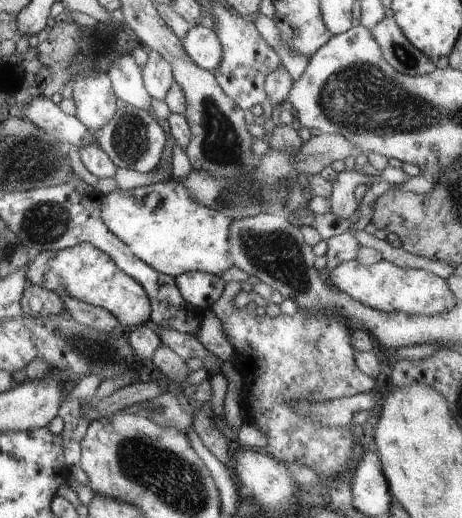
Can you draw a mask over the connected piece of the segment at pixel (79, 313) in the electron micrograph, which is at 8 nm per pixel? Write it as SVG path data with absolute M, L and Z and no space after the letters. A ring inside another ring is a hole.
M64 292L64 296L60 296L60 302L64 304L66 312L74 318L75 322L92 326L102 332L113 332L114 328L118 328L118 320L108 310L91 306L82 300L76 300L76 298L68 296L66 292Z

